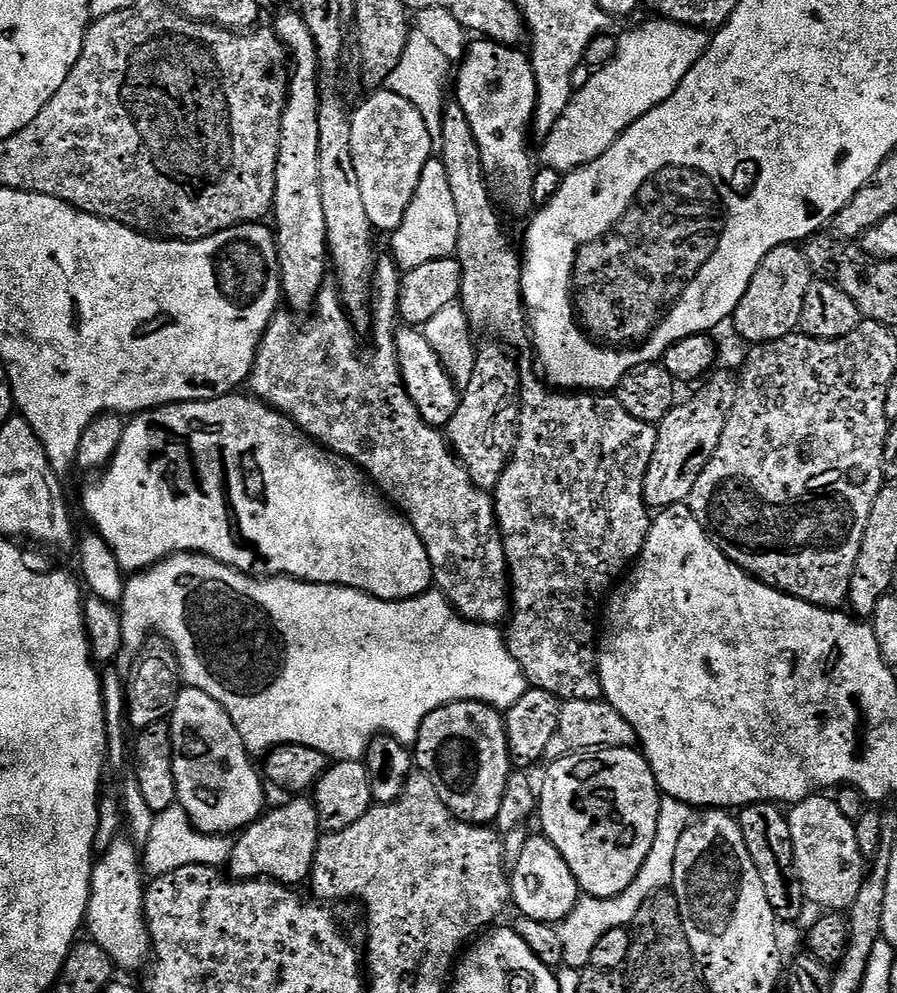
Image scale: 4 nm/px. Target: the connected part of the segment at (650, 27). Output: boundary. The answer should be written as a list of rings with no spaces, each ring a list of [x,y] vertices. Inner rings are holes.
[[[652,19],[656,20],[626,33],[621,38],[612,61],[605,68],[598,69],[581,88],[579,85],[575,89],[560,120],[551,125],[543,141],[545,144],[540,156],[553,168],[553,173],[567,174],[583,164],[589,164],[591,160],[597,160],[635,120],[645,116],[651,108],[657,108],[662,102],[669,100],[686,78],[688,71],[699,62],[704,51],[708,49],[710,36],[707,31],[690,28],[686,24],[676,24],[673,20]]]

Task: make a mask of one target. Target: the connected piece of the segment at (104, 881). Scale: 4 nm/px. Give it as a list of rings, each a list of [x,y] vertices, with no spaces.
[[[117,838],[103,852],[104,857],[95,861],[92,870],[86,932],[95,944],[106,950],[117,969],[140,968],[153,951],[152,935],[148,933],[148,921],[144,918],[146,876],[142,871],[142,856],[138,848],[123,838]]]

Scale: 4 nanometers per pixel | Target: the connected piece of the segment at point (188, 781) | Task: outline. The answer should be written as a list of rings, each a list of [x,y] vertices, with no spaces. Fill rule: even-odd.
[[[181,687],[171,724],[177,805],[186,810],[196,829],[208,835],[232,834],[263,815],[267,802],[261,773],[252,766],[241,735],[218,701],[201,688]]]

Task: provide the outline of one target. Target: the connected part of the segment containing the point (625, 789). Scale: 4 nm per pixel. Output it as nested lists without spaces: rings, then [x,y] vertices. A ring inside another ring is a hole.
[[[632,746],[573,752],[547,766],[544,785],[538,788],[538,817],[544,827],[541,828],[543,835],[556,847],[558,854],[562,854],[566,866],[570,866],[574,878],[580,883],[581,893],[602,900],[622,894],[634,882],[654,842],[662,796],[652,777],[652,767]]]

